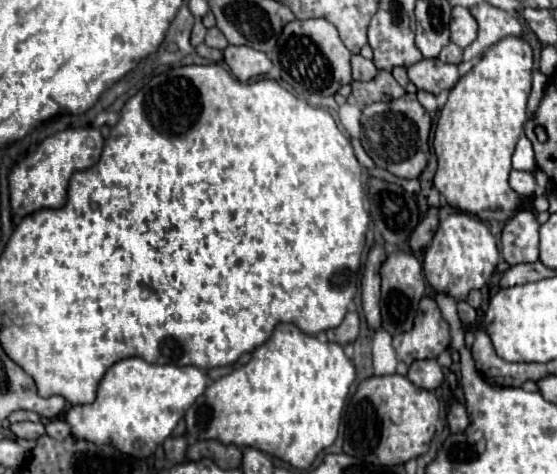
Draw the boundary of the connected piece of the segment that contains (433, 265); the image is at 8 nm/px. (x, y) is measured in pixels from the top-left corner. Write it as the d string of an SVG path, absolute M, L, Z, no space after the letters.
M453 212L439 222L439 228L431 244L425 250L423 272L429 286L435 292L447 292L447 296L459 302L467 300L471 290L481 290L491 280L497 262L499 262L497 240L489 232L489 228L475 216Z

